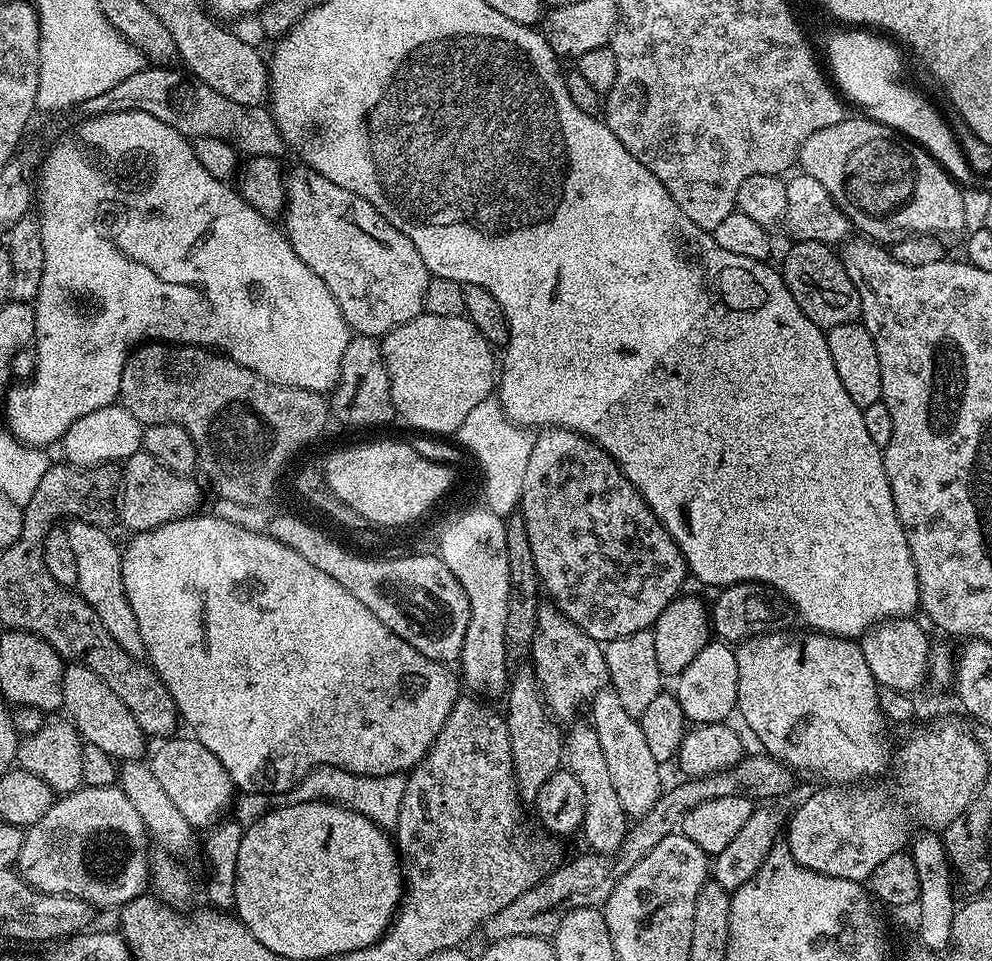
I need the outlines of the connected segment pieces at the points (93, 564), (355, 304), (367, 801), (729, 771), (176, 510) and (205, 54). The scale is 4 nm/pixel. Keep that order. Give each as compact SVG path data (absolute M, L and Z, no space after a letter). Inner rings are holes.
M73 519L67 525L70 534L70 546L74 549L74 558L78 561L78 582L76 588L81 598L98 614L98 622L106 626L110 638L126 650L126 654L140 658L145 655L142 642L142 630L138 630L138 618L130 606L130 598L122 582L121 545L112 541L111 531L102 529L96 524L87 524Z
M300 166L297 172L289 171L286 176L286 203L282 213L282 228L288 237L294 254L326 282L334 302L342 310L349 329L361 336L383 338L390 330L410 322L424 312L426 286L430 273L422 254L414 250L414 242L402 234L370 202L350 190L342 190L330 178L322 178L320 172L307 166Z
M324 764L312 771L305 780L297 782L290 791L271 793L267 797L267 807L273 809L298 806L311 800L326 800L362 814L382 829L392 830L398 822L398 810L402 810L402 794L406 794L406 779L399 772L385 776L359 776L338 766Z
M745 755L732 768L722 769L709 776L681 779L677 788L672 788L669 792L667 789L650 811L629 827L618 850L610 854L588 850L585 851L585 856L576 856L573 860L565 859L549 876L539 880L530 890L518 894L518 898L514 898L510 906L498 910L498 914L491 916L482 926L485 941L519 936L550 938L558 930L562 918L570 914L570 910L600 908L610 898L616 881L634 870L634 866L638 866L638 862L642 862L642 858L646 858L646 854L650 854L650 850L654 850L654 846L658 846L662 838L672 835L684 816L694 810L694 806L702 806L702 802L710 802L710 798L746 796L753 802L772 802L775 796L786 795L798 780L797 773L772 756L759 755Z
M143 450L134 453L122 464L122 475L118 480L118 520L129 528L129 533L149 532L160 524L168 524L171 520L179 520L189 514L195 513L200 504L200 488L192 481L191 475L180 476L177 472L171 472Z
M200 1L196 8L192 8L192 24L188 24L188 56L178 56L185 69L195 78L218 91L223 97L248 107L259 107L268 97L268 66L262 52L250 46L236 36L235 31L226 30L220 26Z

